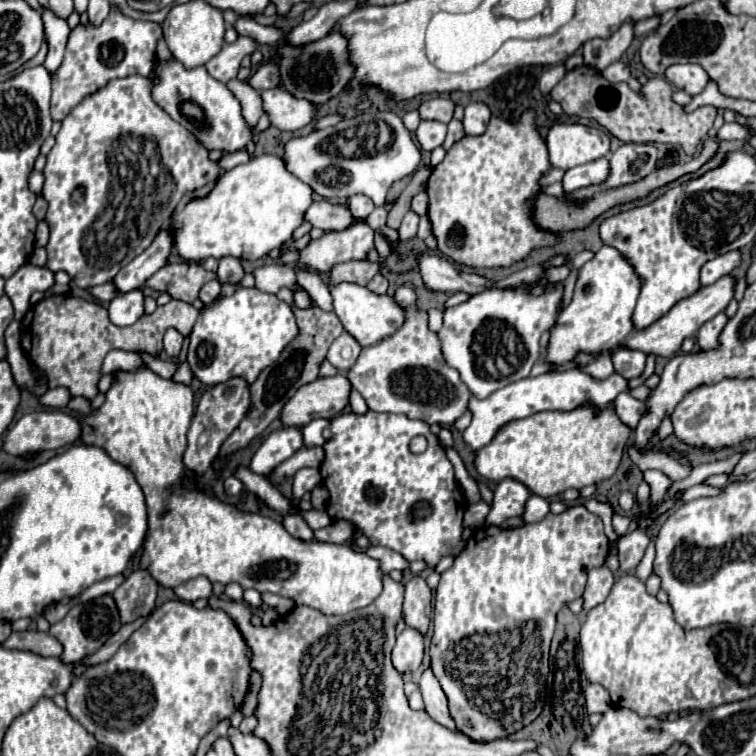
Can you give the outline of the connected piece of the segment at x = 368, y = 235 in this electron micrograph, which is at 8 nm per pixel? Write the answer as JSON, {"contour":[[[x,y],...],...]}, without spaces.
{"contour":[[[355,224],[343,232],[329,232],[321,240],[311,240],[311,244],[301,250],[299,264],[309,270],[329,272],[339,262],[367,260],[373,248],[373,230],[367,224]]]}

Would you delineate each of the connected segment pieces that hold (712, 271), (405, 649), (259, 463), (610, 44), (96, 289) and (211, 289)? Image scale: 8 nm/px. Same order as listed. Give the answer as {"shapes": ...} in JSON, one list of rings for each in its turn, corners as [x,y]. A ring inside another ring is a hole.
{"shapes":[[[[727,252],[723,256],[717,256],[715,260],[707,262],[703,268],[701,268],[701,284],[703,286],[709,286],[709,284],[715,284],[719,278],[731,274],[739,264],[741,264],[741,252]]],[[[407,626],[397,636],[397,644],[393,648],[393,666],[399,674],[413,672],[421,666],[421,660],[423,660],[423,634]]],[[[281,428],[271,432],[269,438],[255,452],[249,470],[261,476],[267,476],[273,468],[285,462],[293,452],[301,448],[301,430],[299,428]]],[[[625,22],[609,40],[589,40],[583,44],[583,64],[595,70],[605,70],[617,62],[633,40],[633,24]]],[[[111,282],[89,288],[89,294],[91,294],[97,302],[101,302],[101,304],[107,304],[107,302],[111,302],[115,296],[119,296],[119,292],[115,290],[115,286],[113,286]]],[[[211,280],[211,282],[207,282],[207,284],[201,288],[199,300],[201,300],[203,304],[209,304],[209,302],[213,302],[213,300],[219,296],[219,292],[221,292],[221,284],[219,284],[217,280]]]]}

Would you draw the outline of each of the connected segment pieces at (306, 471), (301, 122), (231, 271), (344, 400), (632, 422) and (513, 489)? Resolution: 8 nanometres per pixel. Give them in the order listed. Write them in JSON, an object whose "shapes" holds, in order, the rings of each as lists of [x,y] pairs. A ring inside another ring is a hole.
{"shapes":[[[[306,467],[299,470],[293,478],[293,504],[300,502],[305,492],[312,491],[321,482],[318,468]]],[[[283,88],[261,90],[263,112],[267,114],[271,126],[279,130],[299,130],[307,124],[313,124],[315,108],[307,100],[297,100]]],[[[225,256],[219,260],[219,270],[217,270],[217,278],[221,284],[227,282],[239,282],[243,278],[243,266],[239,262],[239,258],[233,256]]],[[[345,372],[331,378],[317,378],[299,388],[295,396],[283,406],[281,420],[285,426],[305,426],[315,418],[335,418],[349,404],[351,386]]],[[[623,392],[615,400],[615,412],[625,426],[635,430],[639,420],[647,414],[647,404],[641,400],[635,400],[629,392]]],[[[503,480],[495,486],[493,492],[493,508],[485,518],[487,526],[499,526],[505,518],[521,516],[525,512],[525,502],[531,492],[517,480]]]]}

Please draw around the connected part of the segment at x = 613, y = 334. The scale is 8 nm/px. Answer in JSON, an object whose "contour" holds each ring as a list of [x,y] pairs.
{"contour":[[[601,246],[595,256],[579,270],[575,294],[571,304],[561,312],[557,324],[551,330],[545,362],[565,364],[579,350],[601,352],[621,344],[633,330],[633,308],[641,292],[641,278],[629,264],[629,260],[613,246]]]}

